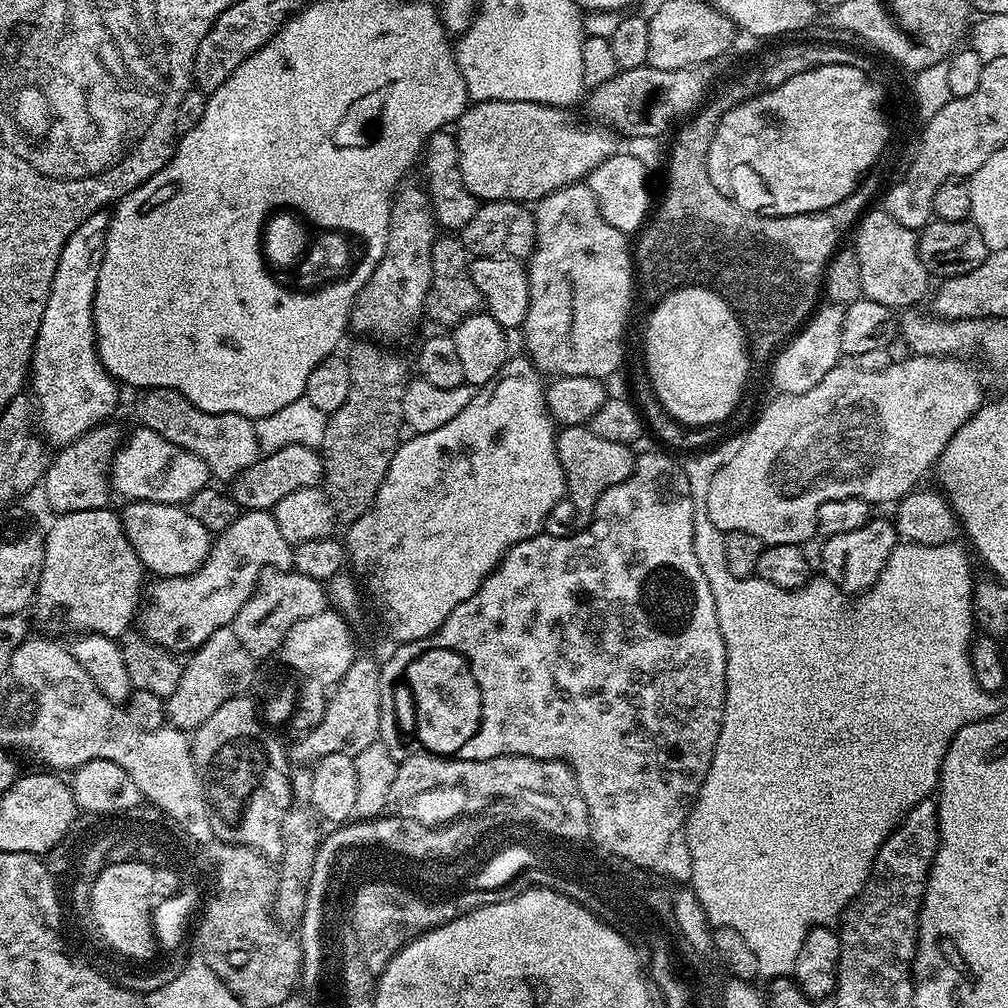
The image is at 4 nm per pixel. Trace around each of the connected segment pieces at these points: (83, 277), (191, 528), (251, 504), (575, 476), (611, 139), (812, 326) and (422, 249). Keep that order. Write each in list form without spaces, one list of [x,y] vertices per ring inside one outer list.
[[[107,211],[90,214],[90,218],[66,238],[50,282],[50,298],[46,298],[36,345],[32,347],[30,392],[35,407],[44,408],[43,435],[56,446],[69,444],[97,422],[107,421],[116,408],[118,384],[96,355],[96,323],[92,317],[98,274],[106,254],[109,219]]]
[[[134,500],[123,506],[124,532],[145,569],[151,575],[153,572],[153,577],[189,576],[201,568],[212,551],[213,533],[208,532],[202,522],[190,518],[187,507],[145,500]]]
[[[291,444],[276,452],[261,455],[249,468],[243,468],[233,476],[230,495],[240,509],[263,512],[275,508],[278,502],[282,502],[282,498],[286,498],[286,494],[294,494],[294,490],[317,487],[323,475],[324,462],[317,449],[308,448],[305,444]]]
[[[564,426],[556,437],[556,449],[560,464],[564,468],[566,481],[566,500],[572,503],[576,511],[577,529],[583,530],[592,523],[596,514],[596,503],[610,486],[618,486],[636,464],[633,449],[622,442],[606,442],[606,438],[598,438],[588,426]]]
[[[482,101],[473,103],[465,108],[459,120],[454,124],[454,135],[456,138],[456,149],[458,150],[458,166],[462,170],[462,182],[466,182],[466,190],[474,194],[477,201],[487,202],[489,200],[515,200],[517,202],[539,202],[544,196],[550,195],[554,190],[565,188],[567,184],[575,184],[583,181],[597,168],[606,158],[617,155],[616,140],[618,136],[613,129],[599,123],[589,122],[587,119],[579,120],[567,107],[556,107],[554,105],[539,104],[532,101]]]
[[[831,302],[821,303],[813,311],[796,336],[789,339],[771,361],[770,369],[772,368],[772,384],[776,388],[775,391],[783,395],[805,393],[830,369],[839,365],[843,355],[841,350],[843,317],[844,308]]]
[[[401,187],[395,193],[388,227],[388,241],[383,258],[378,262],[374,274],[366,282],[366,286],[358,289],[352,312],[348,316],[351,331],[356,331],[360,338],[375,338],[383,343],[398,342],[408,337],[420,324],[420,316],[425,315],[425,304],[431,286],[431,250],[438,239],[436,215],[432,213],[432,202],[423,187]]]

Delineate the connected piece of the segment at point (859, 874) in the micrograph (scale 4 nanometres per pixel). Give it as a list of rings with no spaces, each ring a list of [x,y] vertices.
[[[900,542],[889,556],[889,560],[885,564],[880,576],[872,584],[872,587],[863,594],[853,598],[847,592],[843,592],[840,588],[832,584],[825,578],[809,579],[807,584],[800,588],[779,588],[770,582],[759,578],[741,578],[734,577],[728,580],[726,575],[718,575],[709,577],[710,594],[714,594],[714,606],[718,614],[718,626],[722,630],[722,638],[726,646],[726,694],[724,695],[724,717],[722,718],[722,726],[720,727],[720,737],[718,738],[718,746],[714,750],[714,758],[710,770],[706,774],[706,778],[702,782],[699,794],[696,795],[696,803],[692,805],[692,812],[688,815],[688,845],[690,846],[690,854],[692,855],[692,878],[690,887],[696,893],[698,902],[702,902],[702,910],[708,916],[708,923],[716,928],[723,928],[726,924],[731,924],[734,930],[738,930],[738,934],[747,936],[750,950],[754,950],[754,954],[758,958],[758,970],[760,976],[771,978],[773,976],[792,976],[794,970],[794,962],[798,958],[798,950],[802,950],[802,942],[806,938],[806,934],[811,928],[816,926],[828,926],[833,922],[839,921],[844,915],[844,909],[851,904],[860,891],[864,889],[864,883],[872,874],[872,863],[878,854],[878,850],[886,842],[886,838],[894,830],[894,826],[903,820],[905,814],[918,802],[929,799],[937,791],[940,782],[940,767],[944,761],[946,750],[950,746],[950,742],[958,734],[958,730],[962,730],[962,726],[973,724],[979,720],[985,720],[994,715],[998,710],[997,697],[982,690],[982,686],[978,686],[978,682],[974,678],[974,670],[970,662],[970,654],[968,648],[974,639],[974,617],[972,614],[972,586],[974,583],[974,575],[972,576],[972,568],[968,565],[968,556],[959,548],[956,542],[942,545],[920,545],[909,542]]]

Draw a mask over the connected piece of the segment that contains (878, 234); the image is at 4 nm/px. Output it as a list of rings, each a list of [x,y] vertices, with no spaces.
[[[883,207],[874,208],[865,211],[854,228],[854,251],[858,258],[858,271],[862,274],[863,299],[882,302],[882,306],[893,310],[915,309],[919,305],[916,303],[927,294],[930,279],[918,250],[917,233],[900,222],[894,222]]]

